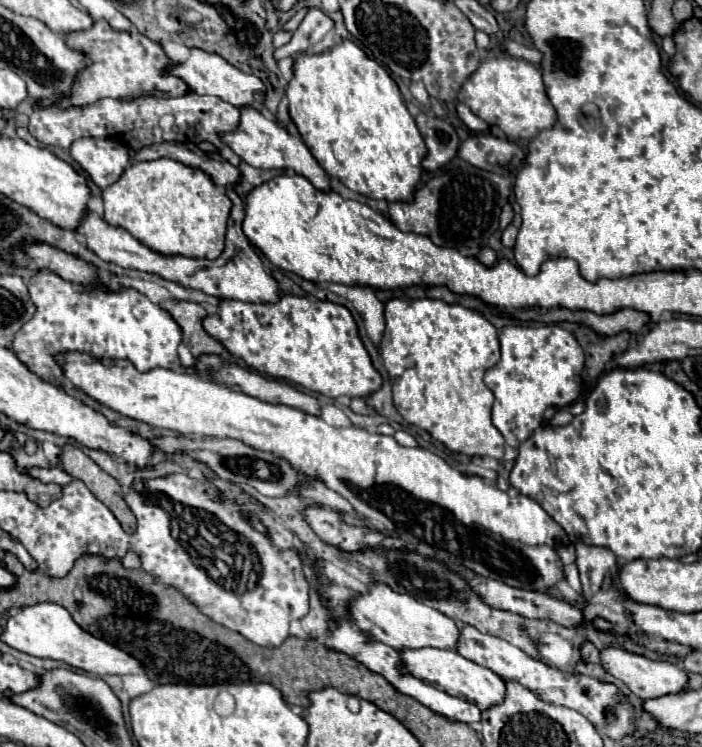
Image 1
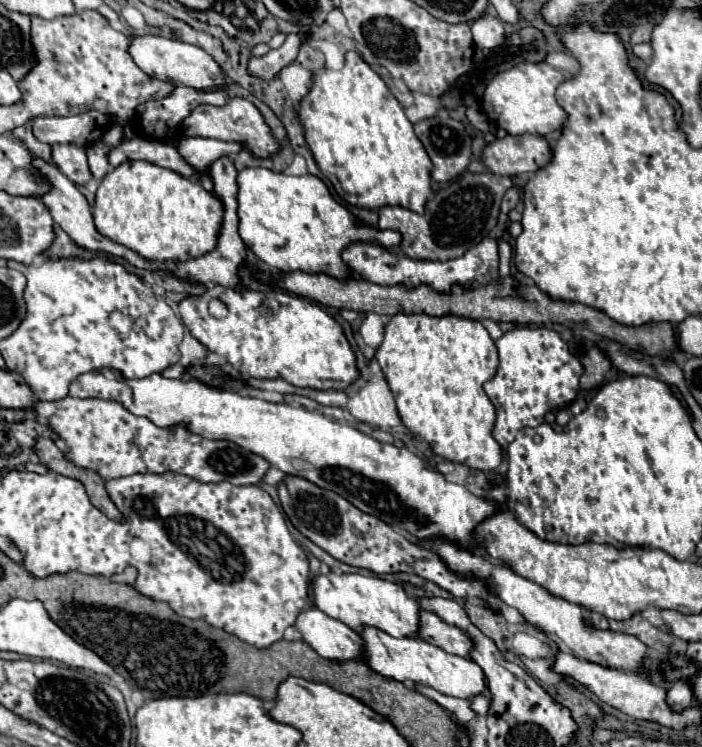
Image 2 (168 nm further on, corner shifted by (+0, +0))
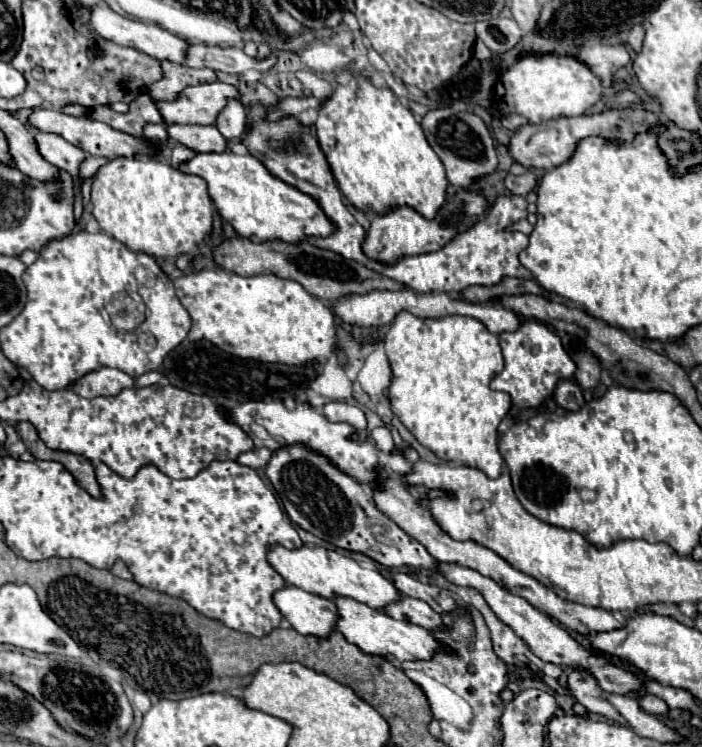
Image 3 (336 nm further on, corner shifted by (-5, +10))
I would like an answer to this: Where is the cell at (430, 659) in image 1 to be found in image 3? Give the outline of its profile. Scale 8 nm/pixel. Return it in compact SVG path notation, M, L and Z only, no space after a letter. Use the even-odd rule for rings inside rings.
M333 596L333 604L337 606L339 616L335 622L335 630L339 630L351 644L359 646L367 654L385 656L387 652L391 652L403 662L403 660L427 660L429 656L433 656L433 648L439 648L439 642L431 636L431 632L417 624L393 620L391 616L385 616L381 610L373 610L367 604L361 604L345 596Z

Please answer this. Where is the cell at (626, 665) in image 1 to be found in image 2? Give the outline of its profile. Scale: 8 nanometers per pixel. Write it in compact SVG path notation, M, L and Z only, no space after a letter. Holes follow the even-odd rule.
M420 542L426 546L432 546L438 550L440 558L448 564L450 570L458 572L458 574L474 574L482 580L486 580L492 588L492 592L508 606L514 606L528 622L532 622L534 626L542 628L546 634L558 638L562 644L566 644L580 660L588 660L592 664L600 664L606 668L614 668L614 670L622 670L622 672L632 672L638 674L642 678L648 678L646 670L644 670L644 658L648 656L648 646L642 644L636 636L628 636L628 634L620 634L620 632L610 632L610 630L598 630L598 628L586 628L584 626L584 612L578 604L572 604L564 598L558 598L554 594L550 594L546 588L542 588L540 584L518 576L514 570L504 568L504 566L494 566L488 560L474 556L466 550L460 550L458 546L452 546L450 542Z

